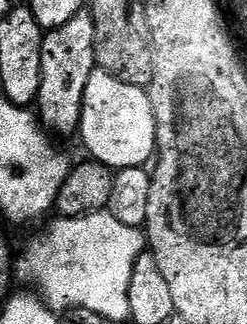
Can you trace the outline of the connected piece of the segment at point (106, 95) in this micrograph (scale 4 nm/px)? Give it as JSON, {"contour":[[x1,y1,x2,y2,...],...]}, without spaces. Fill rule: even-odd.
{"contour":[[96,68,85,89,78,134,91,159,110,169,147,165,157,151,156,122,149,93,141,86,124,84,106,70]]}

